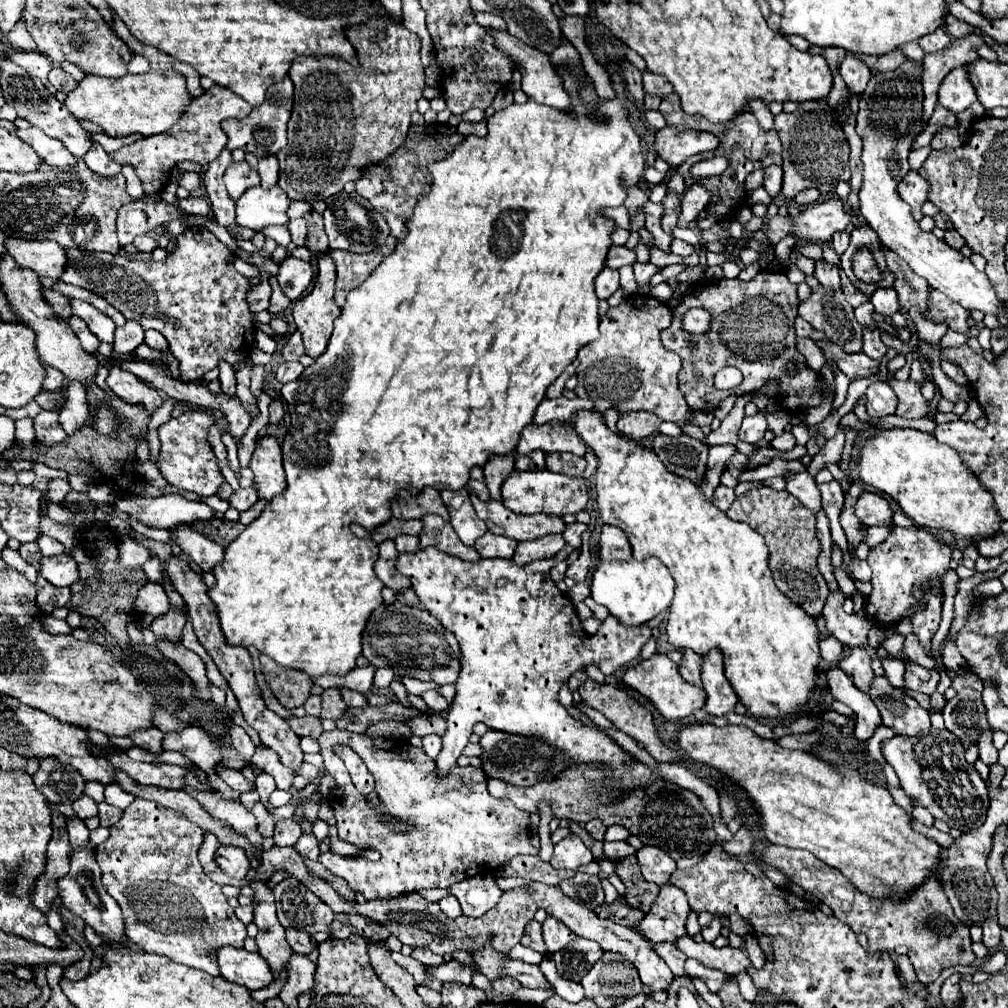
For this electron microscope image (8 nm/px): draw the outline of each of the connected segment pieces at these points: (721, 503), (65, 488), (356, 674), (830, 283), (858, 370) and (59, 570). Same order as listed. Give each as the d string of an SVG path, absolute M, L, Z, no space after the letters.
M718 485L716 491L714 491L712 501L714 501L714 505L716 505L718 509L726 511L726 509L732 505L734 497L736 497L736 495L734 495L734 489L728 489L728 487L724 487L724 485Z
M52 479L52 481L48 481L46 493L48 493L48 499L50 499L52 503L62 503L64 497L66 497L70 491L72 491L72 487L68 485L66 479Z
M368 665L368 667L354 667L352 671L348 671L346 675L324 675L320 679L314 679L314 685L322 687L322 689L328 689L328 687L344 687L344 689L352 689L352 691L358 691L358 693L370 693L374 683L372 683L372 677L374 677L374 667Z
M816 261L814 277L816 277L822 285L826 285L826 287L840 289L840 273L838 273L836 265L828 265L828 263L824 263L824 261Z
M822 339L820 341L820 347L826 355L826 359L834 359L840 367L840 371L850 379L850 381L856 381L856 379L868 379L868 377L874 377L880 373L880 363L882 361L876 361L876 359L870 359L868 355L864 353L856 353L856 355L848 355L844 351L840 351L840 347L836 347L834 343Z
M66 553L42 557L40 559L40 575L56 587L70 587L78 579L76 561Z

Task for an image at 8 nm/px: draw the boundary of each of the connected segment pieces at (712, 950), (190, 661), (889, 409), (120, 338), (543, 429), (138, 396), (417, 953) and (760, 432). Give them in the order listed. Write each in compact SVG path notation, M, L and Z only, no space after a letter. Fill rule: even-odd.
M684 935L680 939L674 941L674 945L692 959L698 959L702 965L710 967L710 969L720 969L728 975L738 975L740 971L746 971L750 967L750 959L746 955L746 951L742 949L734 949L734 947L714 947L712 943L706 941L694 941L690 935Z
M158 639L156 647L162 651L164 657L176 661L178 667L182 667L182 671L186 671L186 675L196 683L196 689L198 689L196 697L208 701L210 699L208 677L206 677L206 665L202 663L202 659L194 651L182 647L182 643L170 643L170 641Z
M876 381L866 391L866 411L870 417L884 417L894 413L898 407L896 393L886 381Z
M126 321L122 327L116 327L114 333L114 353L124 355L132 353L144 341L144 329L136 321Z
M530 423L524 427L516 453L518 455L528 455L536 449L542 449L546 453L552 451L568 451L574 455L584 455L586 453L586 445L584 441L576 435L574 427L570 423L544 423L544 425L536 425Z
M116 365L110 367L110 375L106 379L106 385L120 399L124 399L128 403L142 403L144 407L148 407L148 411L154 411L162 403L156 389L148 387L136 375L132 375L130 371L124 371L122 367L116 367Z
M414 949L412 951L412 957L416 961L420 961L420 963L424 963L424 965L440 965L440 963L444 963L444 957L442 955L434 955L428 949Z
M758 411L754 417L744 417L742 421L742 427L740 427L740 441L746 441L746 443L756 443L760 439L764 439L764 433L768 429L768 423L766 423L766 415L762 411Z

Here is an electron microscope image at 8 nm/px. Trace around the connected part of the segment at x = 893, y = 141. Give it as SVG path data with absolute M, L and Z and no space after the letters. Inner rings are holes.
M908 59L894 73L874 73L866 91L860 99L860 111L856 121L856 133L862 137L864 151L864 179L860 189L860 207L864 221L880 235L882 243L902 257L914 273L924 277L930 287L944 293L952 301L960 303L964 309L978 309L982 313L1000 315L1006 313L1004 301L996 299L996 291L986 273L978 271L968 257L960 251L946 245L946 241L938 239L930 231L922 231L918 223L912 219L908 203L904 203L898 195L898 183L910 171L908 153L916 135L922 131L922 65L918 61Z

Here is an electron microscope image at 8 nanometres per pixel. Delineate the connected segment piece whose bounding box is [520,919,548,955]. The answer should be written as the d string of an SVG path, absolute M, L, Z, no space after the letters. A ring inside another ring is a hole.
M534 919L526 925L526 931L524 931L520 943L534 949L534 951L538 951L538 953L542 953L542 955L548 953L546 947L544 947L544 941L542 941L542 925L538 921L534 921Z

